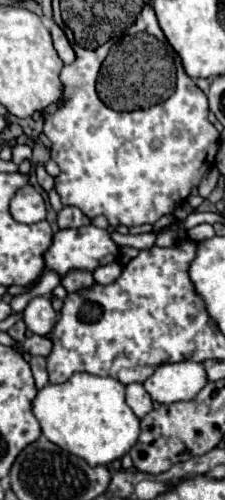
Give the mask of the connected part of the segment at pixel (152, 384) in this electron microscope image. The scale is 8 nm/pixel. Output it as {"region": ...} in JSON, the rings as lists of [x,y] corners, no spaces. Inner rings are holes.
{"region":[[[177,362],[161,364],[153,376],[143,382],[143,388],[151,400],[159,404],[175,404],[181,400],[191,400],[207,384],[205,368],[197,362]]]}

